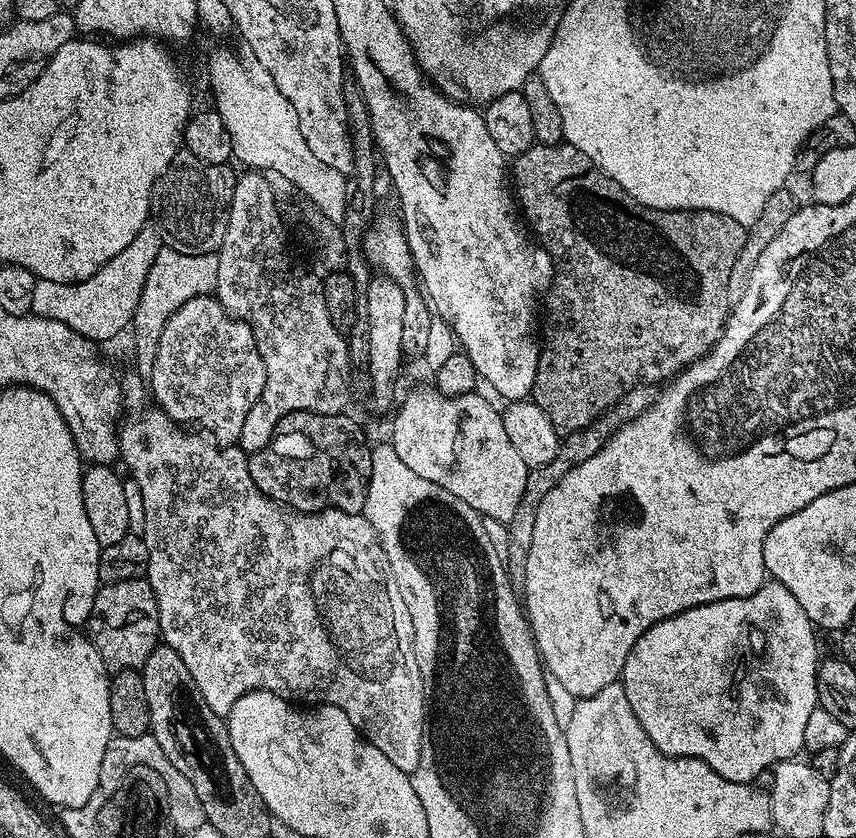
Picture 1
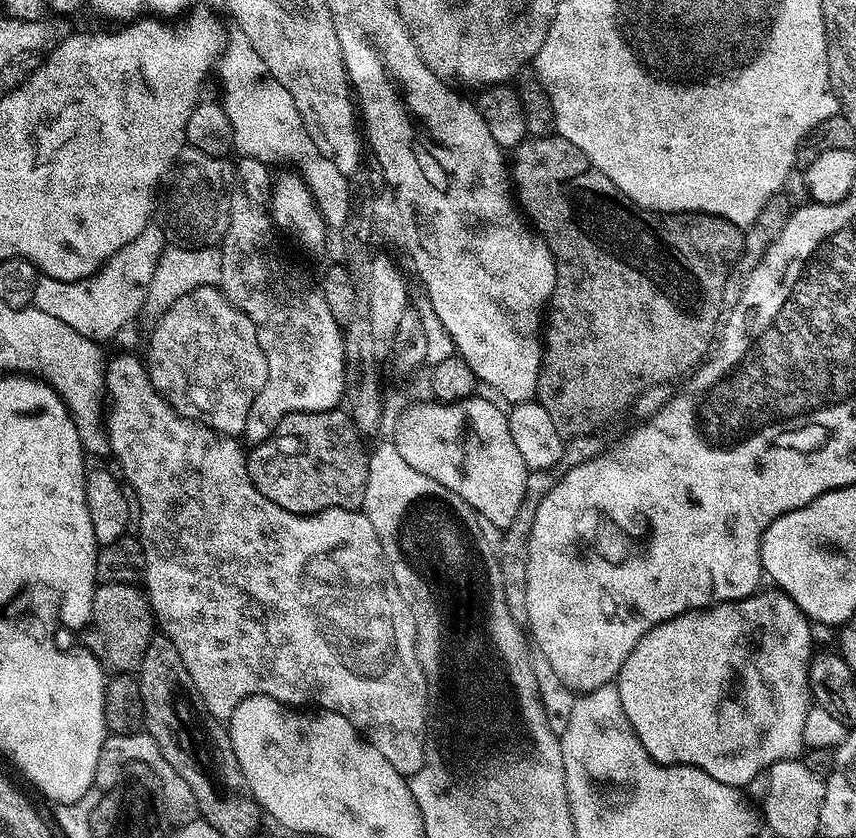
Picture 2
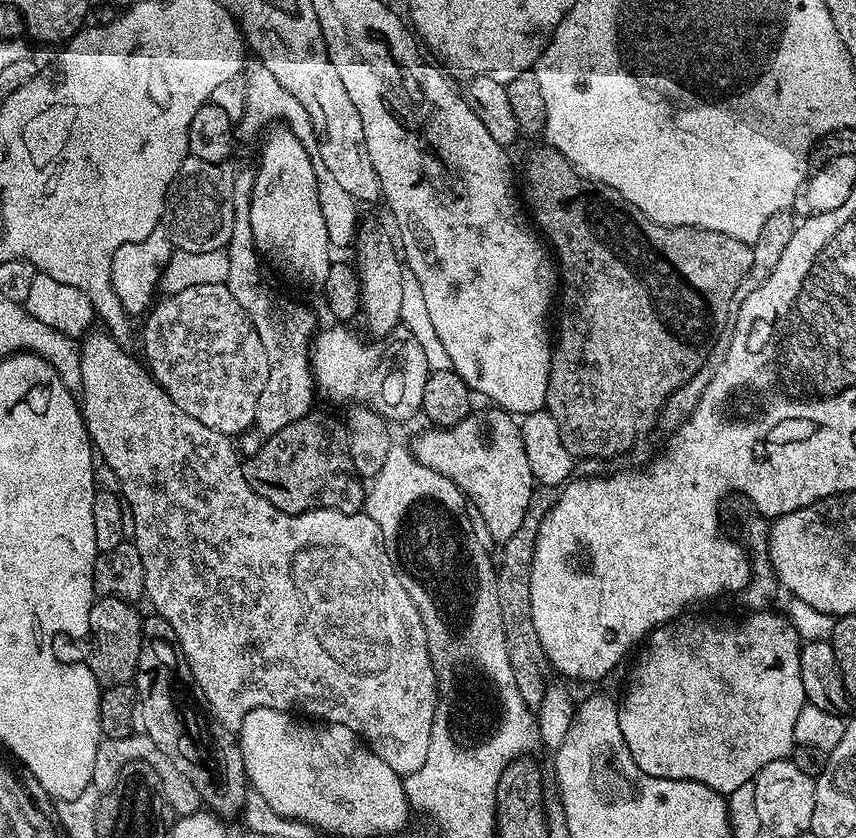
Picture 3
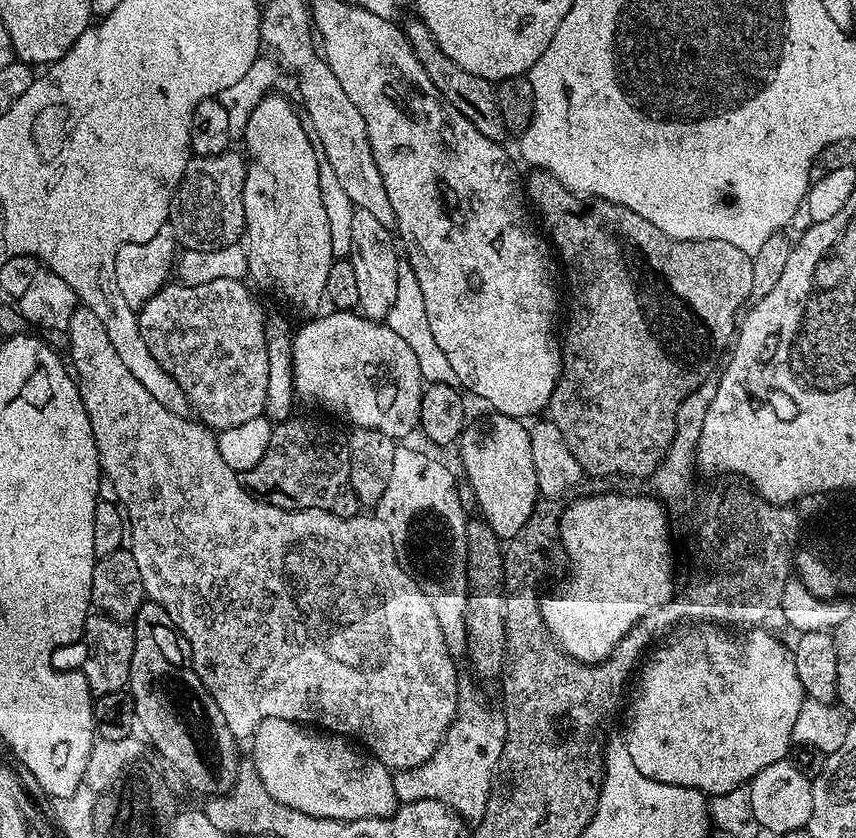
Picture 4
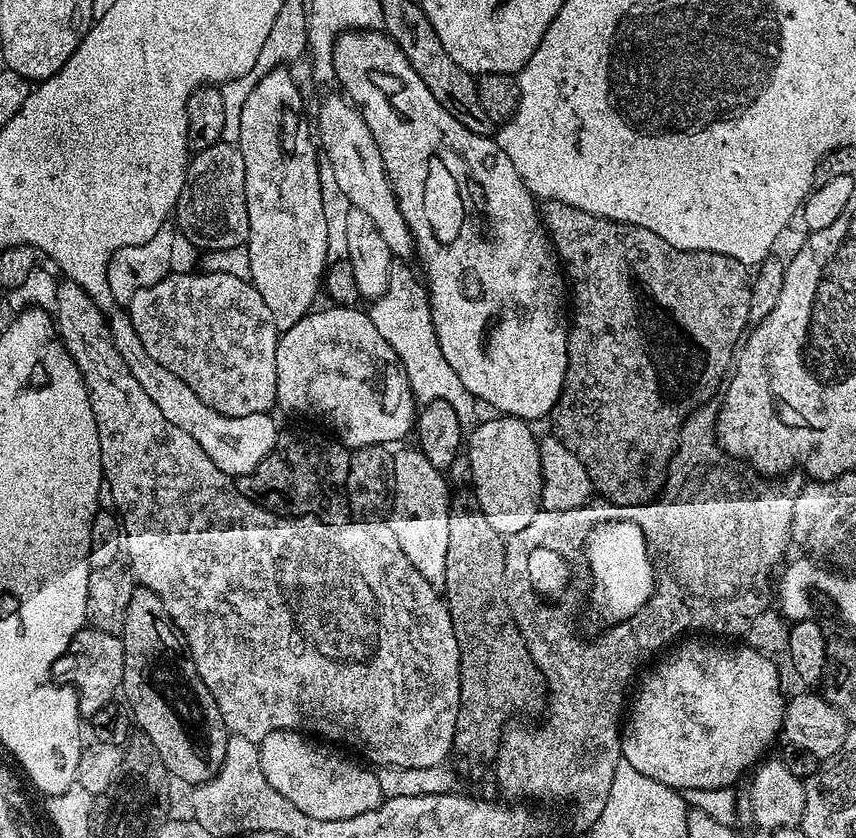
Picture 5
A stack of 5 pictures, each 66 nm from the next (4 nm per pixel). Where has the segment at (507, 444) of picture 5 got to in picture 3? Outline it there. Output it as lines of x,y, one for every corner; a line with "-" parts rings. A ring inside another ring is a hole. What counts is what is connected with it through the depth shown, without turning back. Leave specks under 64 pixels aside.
503,408
489,409
481,416
469,415
452,428
429,427
429,432
417,438
414,454
422,466
446,474
454,486
461,488
482,528
484,523
483,531
488,531
497,542
503,542
522,526
526,506
530,506
534,494
534,481
530,462
526,462
526,446
522,446
517,417

